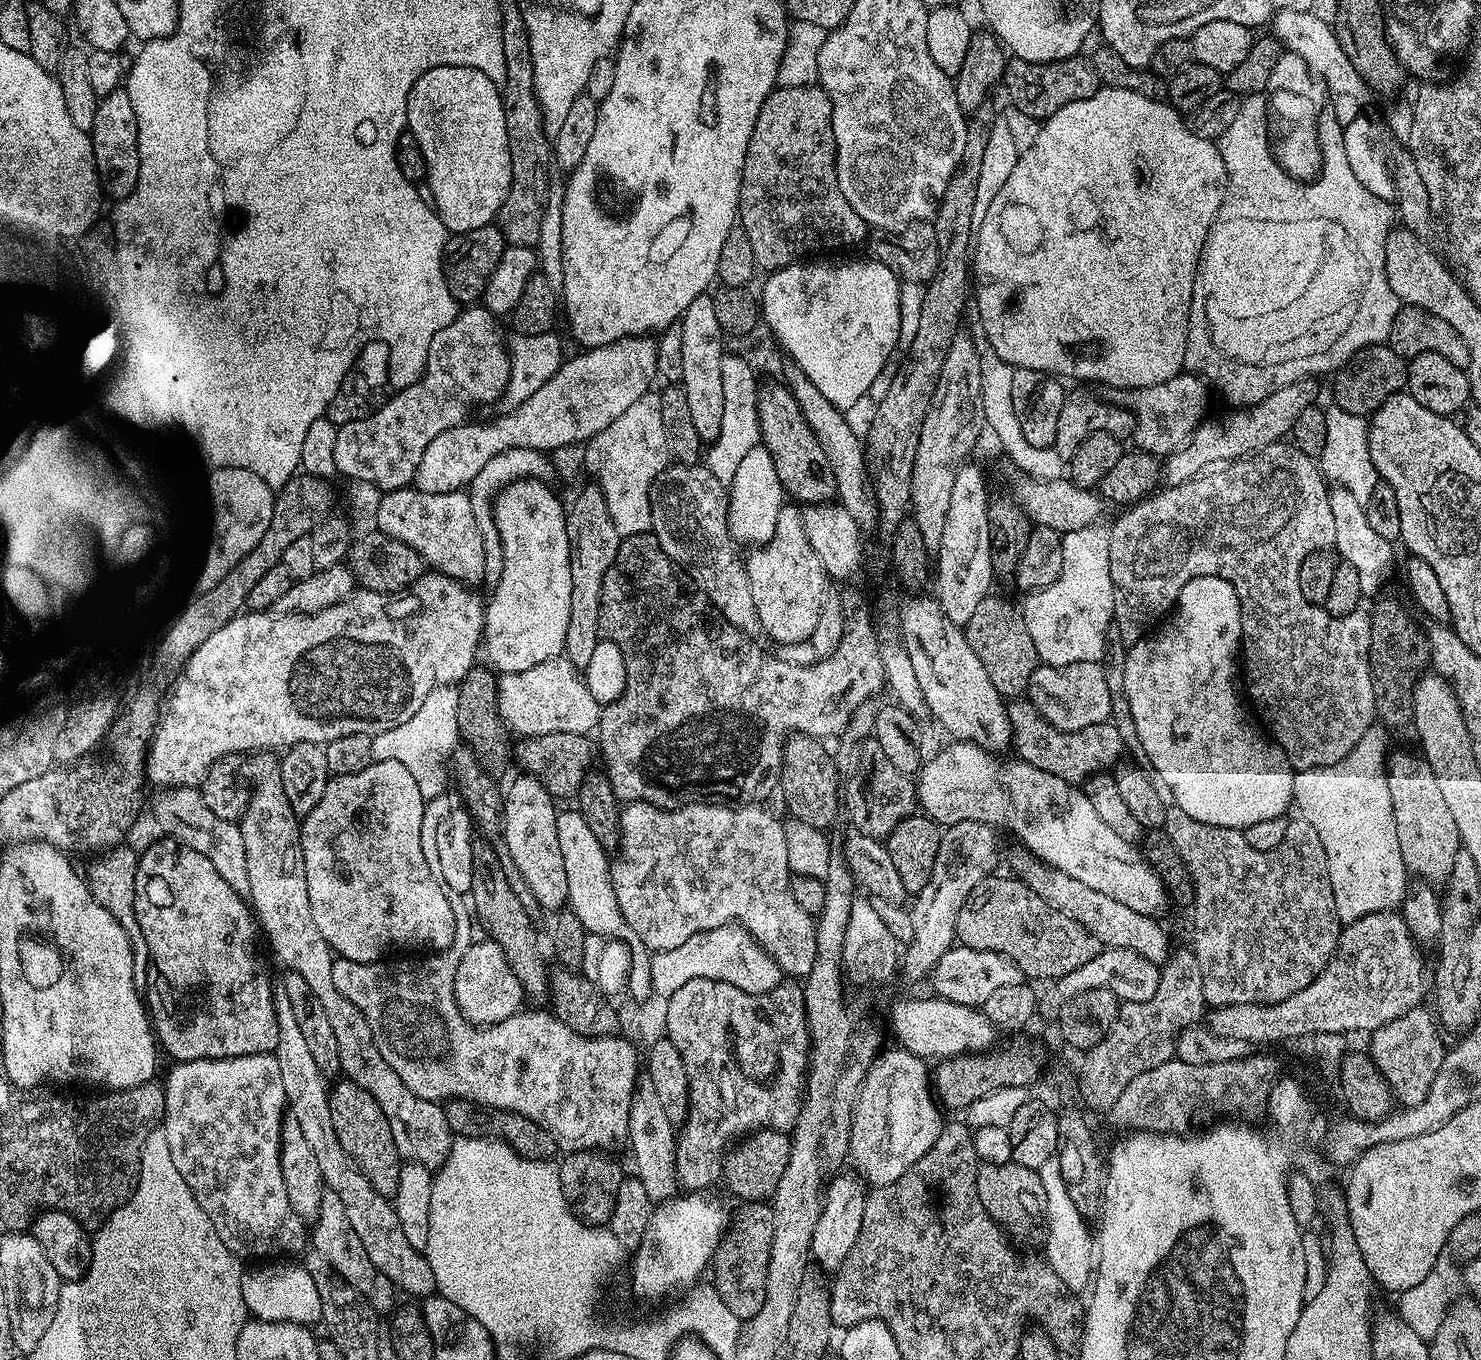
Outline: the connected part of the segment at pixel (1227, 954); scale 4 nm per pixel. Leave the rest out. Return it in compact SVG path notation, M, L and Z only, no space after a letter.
M1175 806L1169 807L1165 811L1162 830L1168 835L1170 842L1174 842L1182 862L1187 866L1188 872L1192 876L1193 893L1190 905L1192 941L1190 941L1190 947L1196 956L1198 970L1202 970L1202 990L1204 991L1205 1005L1221 1008L1235 1004L1280 1004L1286 998L1290 998L1290 994L1298 994L1298 990L1310 986L1310 982L1314 982L1314 978L1318 978L1318 974L1322 974L1322 970L1334 954L1342 925L1334 906L1334 890L1330 886L1330 870L1326 862L1326 850L1322 850L1322 838L1318 838L1314 826L1310 826L1310 822L1306 822L1302 818L1289 819L1285 838L1282 839L1280 845L1268 852L1256 850L1254 846L1250 846L1241 829L1210 826L1206 822L1198 822L1198 818L1190 818L1190 814L1186 814L1186 810Z

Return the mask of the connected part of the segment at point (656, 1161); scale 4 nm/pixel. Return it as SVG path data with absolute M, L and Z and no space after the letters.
M647 1078L637 1083L636 1092L632 1096L627 1141L632 1144L632 1156L636 1159L635 1175L639 1176L646 1186L646 1194L654 1202L672 1200L678 1192L676 1170L678 1132L670 1118L666 1118L666 1110L662 1110L662 1102L658 1094L654 1094L654 1086Z

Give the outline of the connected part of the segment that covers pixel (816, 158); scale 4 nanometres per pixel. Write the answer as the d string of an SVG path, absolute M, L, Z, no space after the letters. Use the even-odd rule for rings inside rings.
M815 83L806 86L794 86L793 88L777 87L762 102L762 110L758 110L758 122L754 122L754 130L750 134L750 142L746 146L746 158L744 169L740 179L740 210L738 213L738 226L746 234L750 241L750 250L754 250L757 269L775 270L785 268L787 264L795 264L801 258L809 254L820 254L823 248L848 248L851 244L860 244L864 235L870 232L869 225L864 223L863 218L846 202L846 194L838 186L836 177L836 143L834 142L834 130L832 129L832 100L824 92L823 88Z

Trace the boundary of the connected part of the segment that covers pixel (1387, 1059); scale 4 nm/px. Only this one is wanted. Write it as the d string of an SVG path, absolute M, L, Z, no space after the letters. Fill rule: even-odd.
M1424 1006L1406 1010L1401 1016L1386 1022L1386 1026L1371 1032L1369 1040L1372 1041L1366 1045L1368 1055L1388 1083L1393 1097L1405 1108L1418 1106L1418 1102L1430 1094L1430 1082L1434 1082L1434 1074L1438 1074L1444 1061L1446 1044L1440 1041L1436 1033L1437 1021L1429 1012Z

